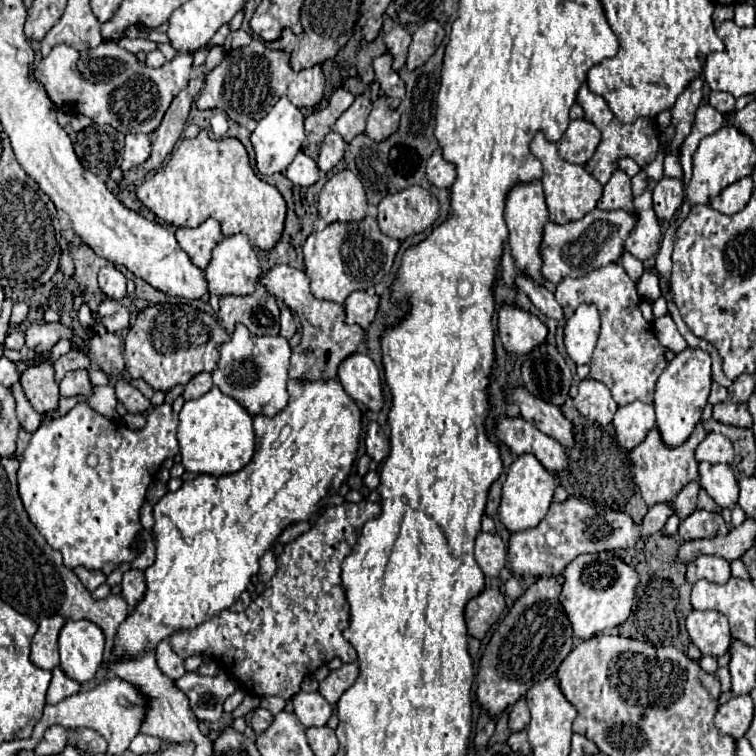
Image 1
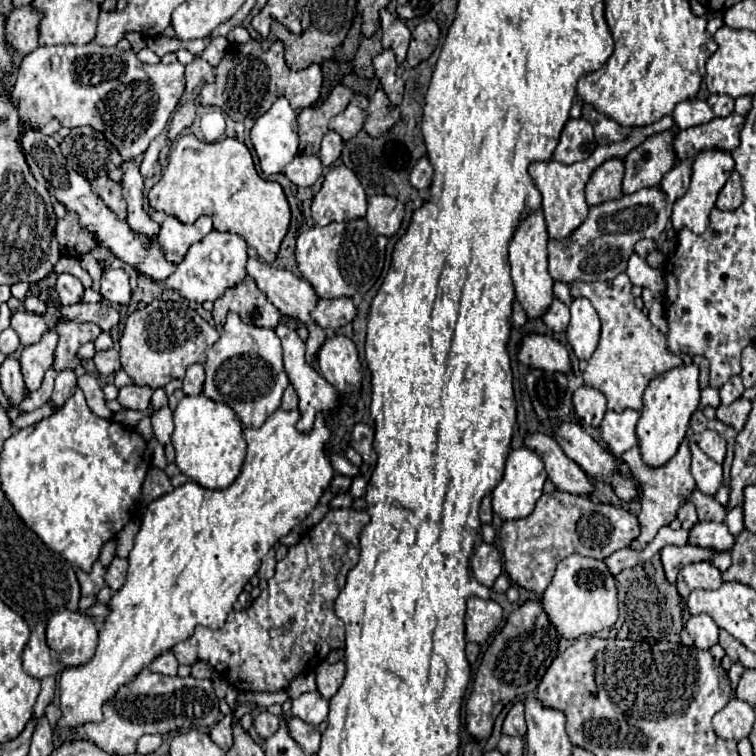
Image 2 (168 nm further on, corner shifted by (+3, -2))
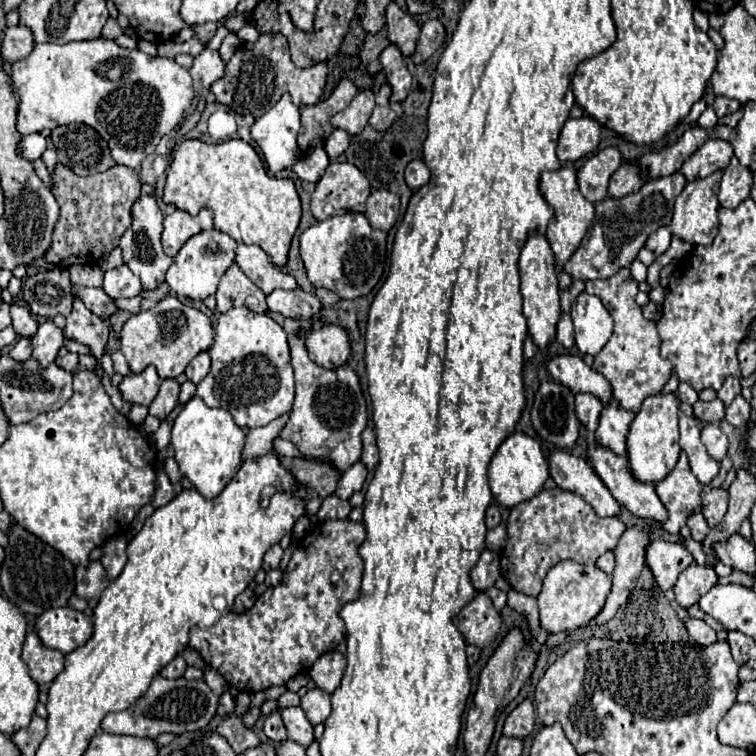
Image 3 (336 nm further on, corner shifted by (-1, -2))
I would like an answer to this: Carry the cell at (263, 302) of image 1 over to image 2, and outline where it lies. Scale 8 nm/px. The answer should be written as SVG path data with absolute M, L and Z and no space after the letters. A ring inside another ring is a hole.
M245 276L235 288L227 288L227 292L215 300L213 320L217 326L223 326L227 312L237 312L245 324L275 328L279 324L279 310L259 292L251 276Z

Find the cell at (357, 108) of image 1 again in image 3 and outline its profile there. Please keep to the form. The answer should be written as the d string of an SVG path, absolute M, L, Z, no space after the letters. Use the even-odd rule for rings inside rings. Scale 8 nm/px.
M361 90L345 110L337 112L331 118L331 124L333 124L333 128L341 128L351 136L359 134L367 126L367 120L371 116L373 108L375 108L373 92L371 90Z

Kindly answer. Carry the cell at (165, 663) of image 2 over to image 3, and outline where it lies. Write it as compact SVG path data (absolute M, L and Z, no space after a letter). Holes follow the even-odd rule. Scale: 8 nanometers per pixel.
M177 654L177 656L161 670L161 676L163 676L163 678L181 678L183 672L185 672L185 668L187 668L187 664L185 664L183 656Z

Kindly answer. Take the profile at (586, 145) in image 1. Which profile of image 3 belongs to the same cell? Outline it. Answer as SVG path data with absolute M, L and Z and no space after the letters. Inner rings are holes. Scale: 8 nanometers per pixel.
M591 116L569 118L561 130L557 144L557 158L565 162L577 162L587 154L595 152L599 146L601 126Z

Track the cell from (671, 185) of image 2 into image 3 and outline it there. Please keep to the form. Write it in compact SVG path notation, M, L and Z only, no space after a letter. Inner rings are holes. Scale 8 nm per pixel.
M707 140L689 160L683 162L679 174L685 176L687 182L697 178L705 178L719 168L727 168L729 160L733 158L733 148L725 140Z

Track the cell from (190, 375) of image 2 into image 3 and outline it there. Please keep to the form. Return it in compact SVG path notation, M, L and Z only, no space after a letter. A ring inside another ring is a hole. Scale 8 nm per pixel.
M201 352L199 356L195 356L191 362L189 362L189 366L187 366L187 370L185 370L185 374L187 374L187 380L191 380L193 384L199 384L207 374L209 374L209 354L207 352Z

